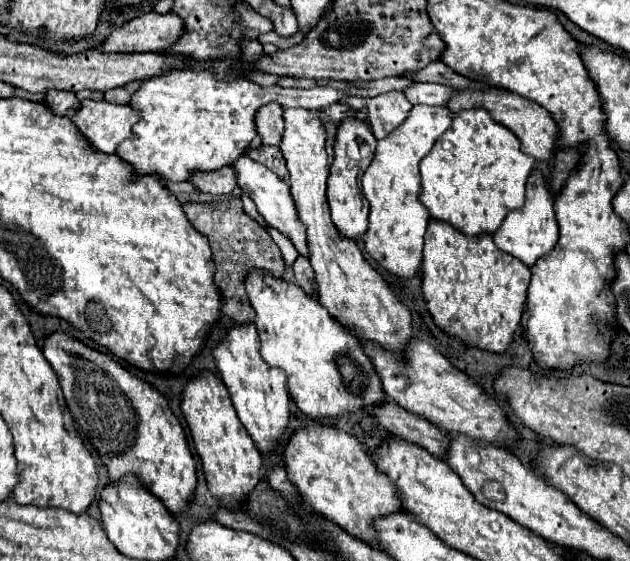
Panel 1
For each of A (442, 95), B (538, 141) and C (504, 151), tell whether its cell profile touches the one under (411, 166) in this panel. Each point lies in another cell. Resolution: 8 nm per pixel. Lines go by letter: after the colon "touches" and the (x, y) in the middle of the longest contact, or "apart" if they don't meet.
A: touches (430, 104)
B: touches (450, 110)
C: touches (420, 172)

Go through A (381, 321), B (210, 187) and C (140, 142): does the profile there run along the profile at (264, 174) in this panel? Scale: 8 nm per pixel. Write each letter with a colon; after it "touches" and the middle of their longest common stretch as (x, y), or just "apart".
A: touches (299, 220)
B: touches (234, 173)
C: touches (236, 158)

